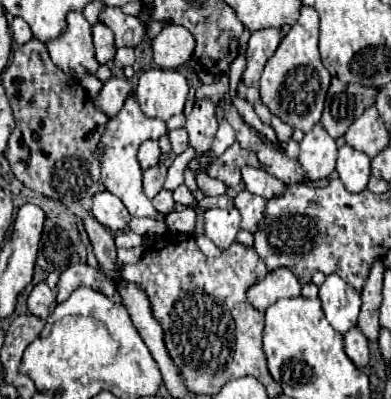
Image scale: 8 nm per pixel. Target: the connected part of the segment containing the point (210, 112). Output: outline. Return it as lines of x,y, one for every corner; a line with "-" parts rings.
202,99
200,103
194,105
192,113
188,115
186,121
186,131
190,137
190,145
194,145
198,151
202,151
202,157
198,157
204,165
214,161
212,157
206,155
208,147
214,141
218,129
218,121
216,121
216,103
212,103
210,99

